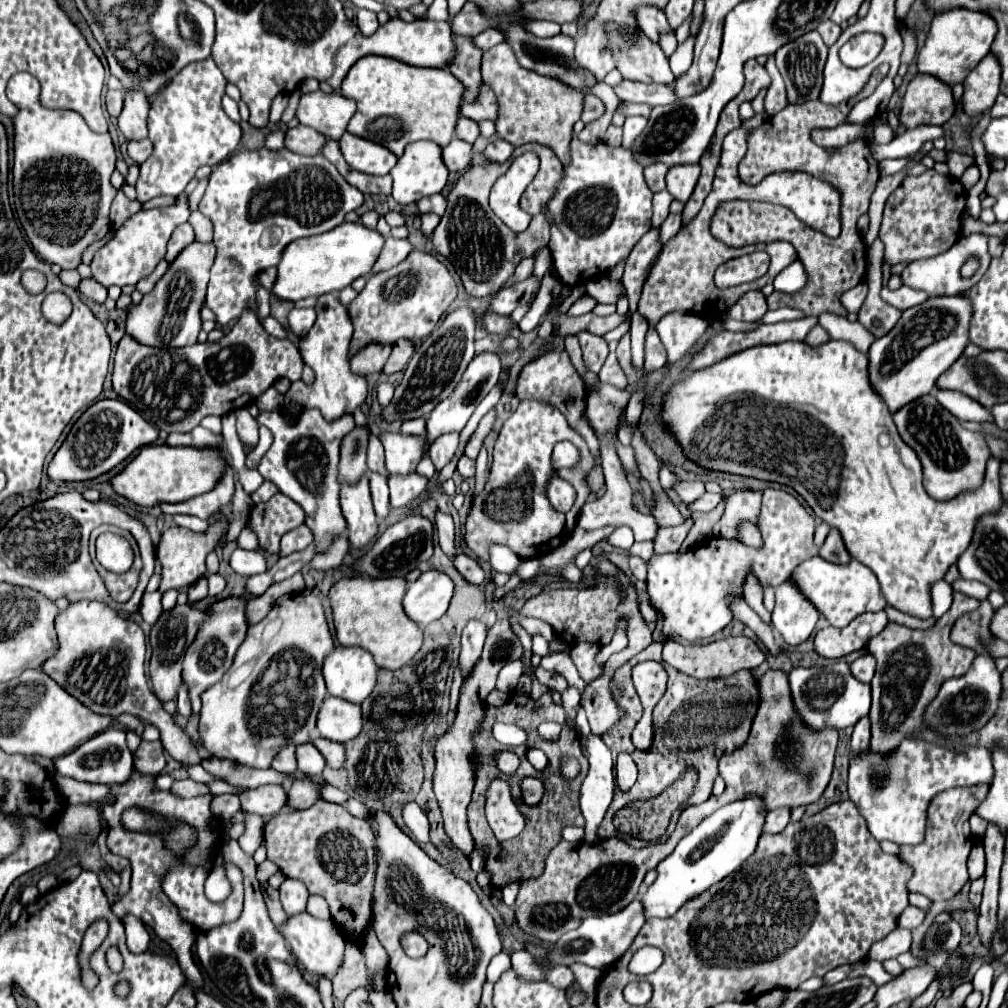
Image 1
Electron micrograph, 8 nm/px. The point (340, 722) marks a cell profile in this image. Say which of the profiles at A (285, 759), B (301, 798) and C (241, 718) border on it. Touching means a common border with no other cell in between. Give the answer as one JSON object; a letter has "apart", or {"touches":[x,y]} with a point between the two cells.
{"A":"apart","B":"apart","C":{"touches":[318,712]}}

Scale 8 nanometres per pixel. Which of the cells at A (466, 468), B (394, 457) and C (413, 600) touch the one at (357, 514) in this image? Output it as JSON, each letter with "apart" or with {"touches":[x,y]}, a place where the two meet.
{"A":"apart","B":"apart","C":"apart"}

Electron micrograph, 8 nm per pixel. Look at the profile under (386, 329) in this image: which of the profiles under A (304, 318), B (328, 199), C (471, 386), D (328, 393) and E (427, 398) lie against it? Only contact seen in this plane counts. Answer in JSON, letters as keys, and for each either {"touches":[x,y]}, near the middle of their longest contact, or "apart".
{"A":"apart","B":"apart","C":"apart","D":{"touches":[352,331]},"E":{"touches":[434,328]}}

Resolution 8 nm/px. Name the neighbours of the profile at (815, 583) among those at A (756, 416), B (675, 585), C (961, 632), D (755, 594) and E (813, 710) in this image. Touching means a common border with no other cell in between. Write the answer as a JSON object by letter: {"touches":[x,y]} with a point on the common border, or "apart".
{"A":{"touches":[875,576]},"B":{"touches":[802,562]},"C":"apart","D":"apart","E":"apart"}

